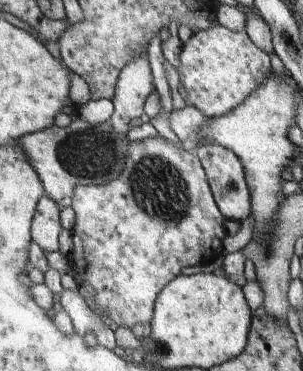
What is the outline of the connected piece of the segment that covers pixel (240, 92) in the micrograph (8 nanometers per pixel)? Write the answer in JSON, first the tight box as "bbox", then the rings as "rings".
{"bbox":[177,22,271,117],"rings":[[[220,22],[195,32],[183,44],[178,59],[177,72],[186,93],[185,102],[206,117],[229,114],[271,75],[271,58],[257,48],[247,31],[235,32]]]}

